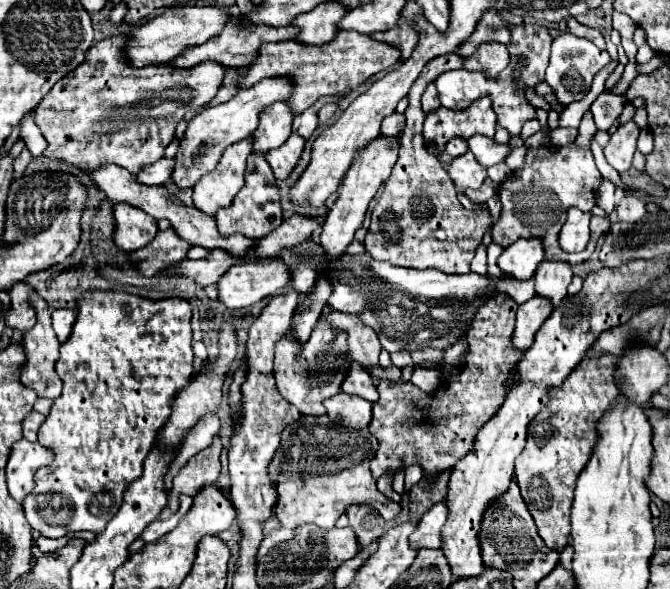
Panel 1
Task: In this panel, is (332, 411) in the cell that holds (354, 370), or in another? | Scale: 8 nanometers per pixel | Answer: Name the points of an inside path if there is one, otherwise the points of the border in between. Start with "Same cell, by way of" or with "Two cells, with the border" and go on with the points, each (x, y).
Two cells, with the border (341, 392), (353, 394), (362, 397), (367, 401), (372, 402)

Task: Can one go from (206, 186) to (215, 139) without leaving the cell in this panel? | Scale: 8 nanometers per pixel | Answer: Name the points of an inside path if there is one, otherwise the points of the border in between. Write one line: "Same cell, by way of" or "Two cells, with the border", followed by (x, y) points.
Two cells, with the border (193, 188), (201, 177), (207, 176), (207, 173), (212, 173), (215, 170), (219, 161), (222, 160), (226, 148), (230, 148), (231, 145), (243, 139)

